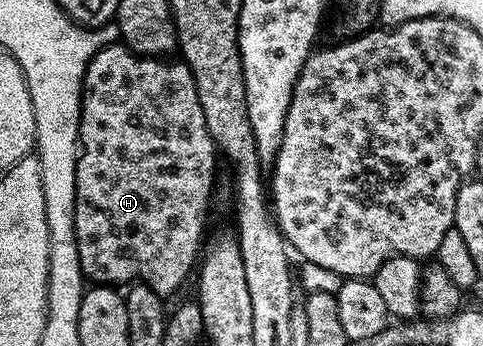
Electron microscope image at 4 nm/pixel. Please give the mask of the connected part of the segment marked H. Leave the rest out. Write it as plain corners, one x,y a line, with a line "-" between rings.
121,42
107,44
94,55
92,62
88,62
88,70
82,79
82,121
78,138
80,155
74,199
74,233
83,277
94,286
126,286
131,282
141,282
151,287
160,297
169,298
189,276
191,279
199,263
198,247
202,244
202,227
206,224
206,207
210,204
210,191
214,188
216,145
213,134
207,130
204,122
204,110
198,97
198,83
194,81
193,72
178,58
139,56

